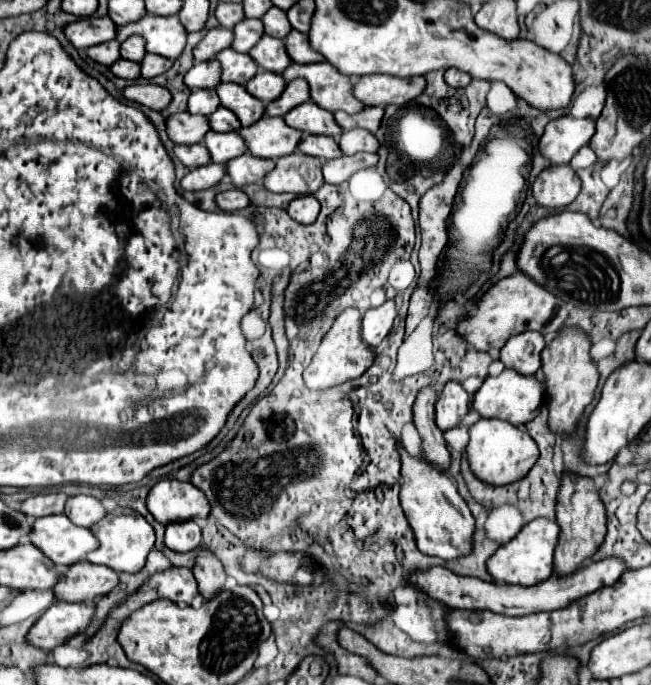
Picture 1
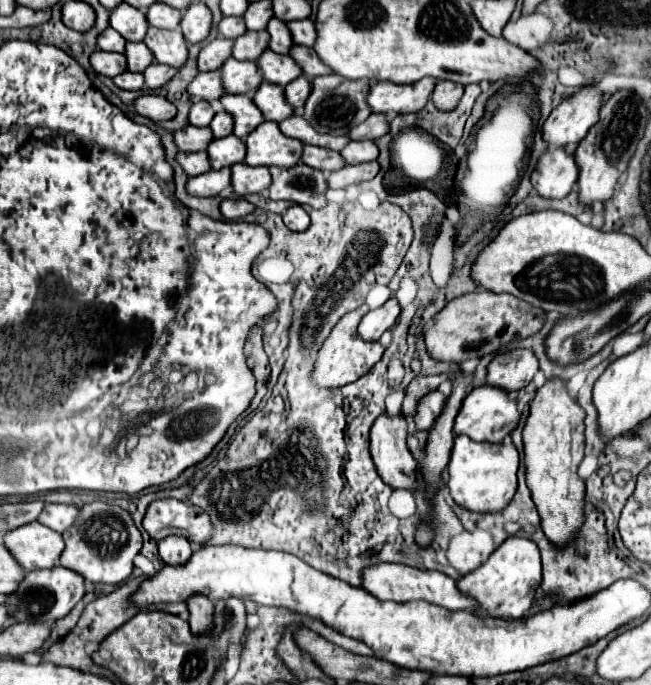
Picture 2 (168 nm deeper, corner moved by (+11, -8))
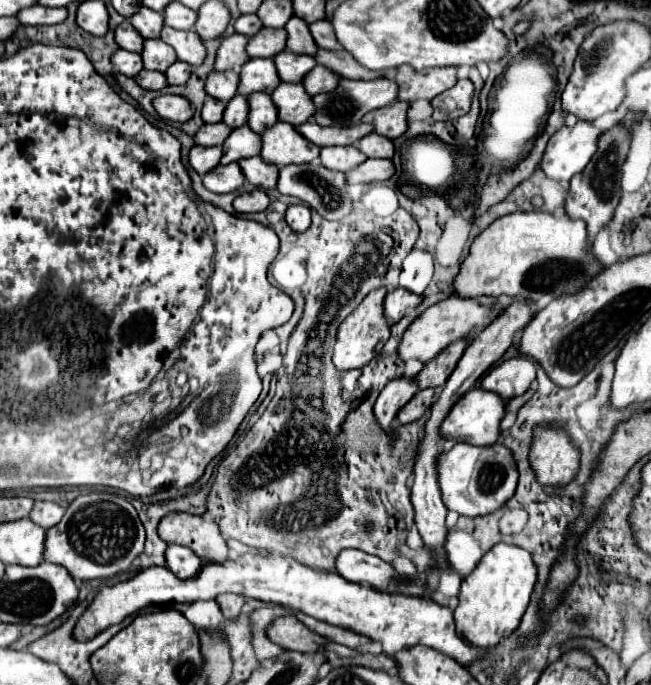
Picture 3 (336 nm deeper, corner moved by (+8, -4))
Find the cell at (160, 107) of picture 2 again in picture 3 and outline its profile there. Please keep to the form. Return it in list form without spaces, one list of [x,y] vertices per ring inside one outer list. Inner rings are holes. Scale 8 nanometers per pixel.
[[[157,96],[153,100],[153,106],[157,114],[165,120],[175,120],[175,122],[187,122],[193,116],[191,104],[183,96]]]

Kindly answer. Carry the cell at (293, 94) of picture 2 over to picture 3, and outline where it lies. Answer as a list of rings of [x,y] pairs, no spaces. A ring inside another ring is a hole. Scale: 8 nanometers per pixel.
[[[315,66],[315,70],[311,70],[311,74],[307,74],[307,78],[303,78],[301,84],[309,96],[315,96],[321,92],[331,92],[337,86],[337,82],[337,74],[333,74],[325,66]]]

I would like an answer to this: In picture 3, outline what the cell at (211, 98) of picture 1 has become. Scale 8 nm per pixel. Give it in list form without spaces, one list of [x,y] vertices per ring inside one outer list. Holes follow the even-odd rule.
[[[207,96],[205,104],[203,104],[203,110],[201,110],[201,118],[203,118],[203,122],[221,122],[223,110],[225,110],[223,102]]]

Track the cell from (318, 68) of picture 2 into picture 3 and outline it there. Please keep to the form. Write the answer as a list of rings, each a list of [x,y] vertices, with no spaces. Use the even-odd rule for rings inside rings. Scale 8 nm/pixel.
[[[319,48],[317,54],[315,54],[315,60],[317,60],[317,64],[327,66],[331,72],[335,72],[343,78],[351,78],[351,80],[371,80],[371,78],[385,76],[383,70],[373,72],[373,70],[359,66],[351,58],[351,54],[347,54],[345,50],[323,50],[323,48]]]

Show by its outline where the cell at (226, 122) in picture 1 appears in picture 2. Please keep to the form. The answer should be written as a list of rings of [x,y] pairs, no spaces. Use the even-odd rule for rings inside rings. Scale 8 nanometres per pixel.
[[[220,110],[214,120],[210,122],[210,128],[214,132],[214,138],[224,138],[228,134],[232,134],[232,128],[234,128],[234,118],[232,114],[228,114],[226,110]]]

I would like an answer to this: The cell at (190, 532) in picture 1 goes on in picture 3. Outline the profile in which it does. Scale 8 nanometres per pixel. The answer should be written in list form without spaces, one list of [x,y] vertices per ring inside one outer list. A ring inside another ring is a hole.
[[[169,544],[167,552],[165,552],[165,558],[167,558],[167,568],[173,574],[177,574],[179,578],[191,578],[201,568],[199,556],[183,544]]]

